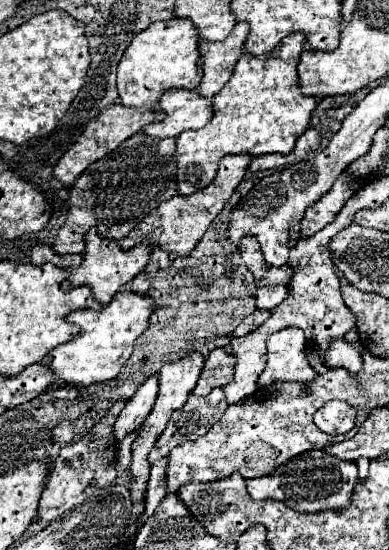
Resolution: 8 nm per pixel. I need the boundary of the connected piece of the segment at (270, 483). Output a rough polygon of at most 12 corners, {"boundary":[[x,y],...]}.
{"boundary":[[306,451],[262,479],[254,501],[298,513],[346,509],[358,469]]}

